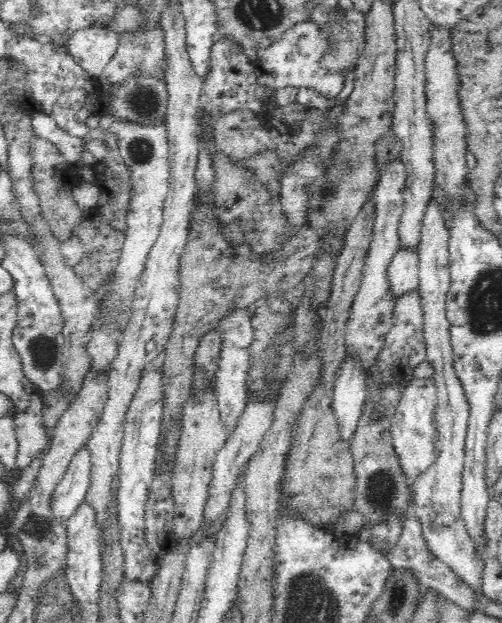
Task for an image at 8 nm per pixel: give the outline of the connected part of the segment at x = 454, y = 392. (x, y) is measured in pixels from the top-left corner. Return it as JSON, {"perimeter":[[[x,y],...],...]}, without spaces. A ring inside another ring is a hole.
{"perimeter":[[[431,198],[423,216],[421,242],[419,242],[419,272],[420,285],[418,293],[421,296],[424,312],[424,340],[426,343],[426,360],[431,363],[435,374],[432,379],[437,387],[437,405],[433,420],[437,428],[435,439],[435,461],[423,475],[413,481],[412,500],[416,505],[417,518],[422,524],[423,537],[431,553],[447,564],[469,587],[484,595],[481,587],[484,563],[475,552],[475,544],[469,536],[466,524],[461,515],[462,471],[465,461],[465,440],[468,428],[469,402],[463,385],[457,378],[454,368],[454,351],[451,343],[449,320],[447,320],[447,294],[451,287],[449,270],[450,254],[449,229],[445,225],[443,212],[435,198]]]}

